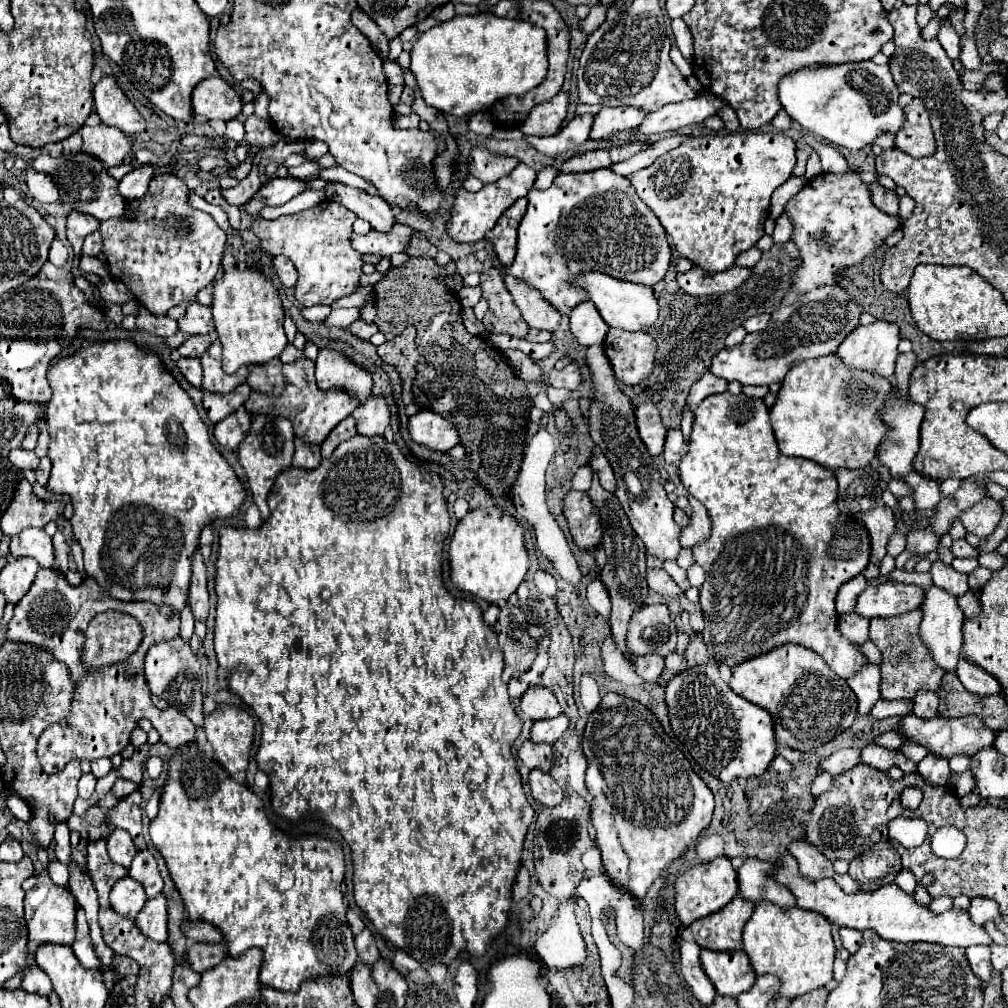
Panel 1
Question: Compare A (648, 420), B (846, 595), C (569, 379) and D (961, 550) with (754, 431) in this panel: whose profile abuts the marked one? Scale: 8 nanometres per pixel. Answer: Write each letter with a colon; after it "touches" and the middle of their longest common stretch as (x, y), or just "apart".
A: apart
B: touches (840, 587)
C: apart
D: apart

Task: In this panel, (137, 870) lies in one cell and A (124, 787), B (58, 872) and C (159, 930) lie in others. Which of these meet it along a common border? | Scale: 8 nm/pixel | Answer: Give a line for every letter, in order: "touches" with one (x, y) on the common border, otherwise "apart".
A: apart
B: apart
C: touches (155, 897)

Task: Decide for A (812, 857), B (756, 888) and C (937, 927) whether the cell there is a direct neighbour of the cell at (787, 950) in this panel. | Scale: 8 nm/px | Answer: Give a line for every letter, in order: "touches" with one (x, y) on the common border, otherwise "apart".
A: apart
B: touches (776, 905)
C: touches (815, 912)

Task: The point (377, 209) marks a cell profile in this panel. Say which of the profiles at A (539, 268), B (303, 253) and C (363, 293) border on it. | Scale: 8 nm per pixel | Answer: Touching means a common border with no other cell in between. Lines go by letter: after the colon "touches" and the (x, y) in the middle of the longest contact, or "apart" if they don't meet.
A: apart
B: touches (343, 205)
C: apart

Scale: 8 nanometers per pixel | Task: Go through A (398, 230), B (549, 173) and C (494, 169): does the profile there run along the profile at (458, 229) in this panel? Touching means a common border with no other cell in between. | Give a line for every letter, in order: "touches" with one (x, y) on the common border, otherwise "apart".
A: apart
B: touches (535, 178)
C: touches (503, 175)

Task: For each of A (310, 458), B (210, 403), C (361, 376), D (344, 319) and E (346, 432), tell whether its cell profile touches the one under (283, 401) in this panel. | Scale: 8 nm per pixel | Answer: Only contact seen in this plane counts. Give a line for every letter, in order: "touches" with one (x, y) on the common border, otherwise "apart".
A: touches (305, 443)
B: touches (247, 399)
C: touches (332, 388)
D: apart
E: touches (334, 428)

